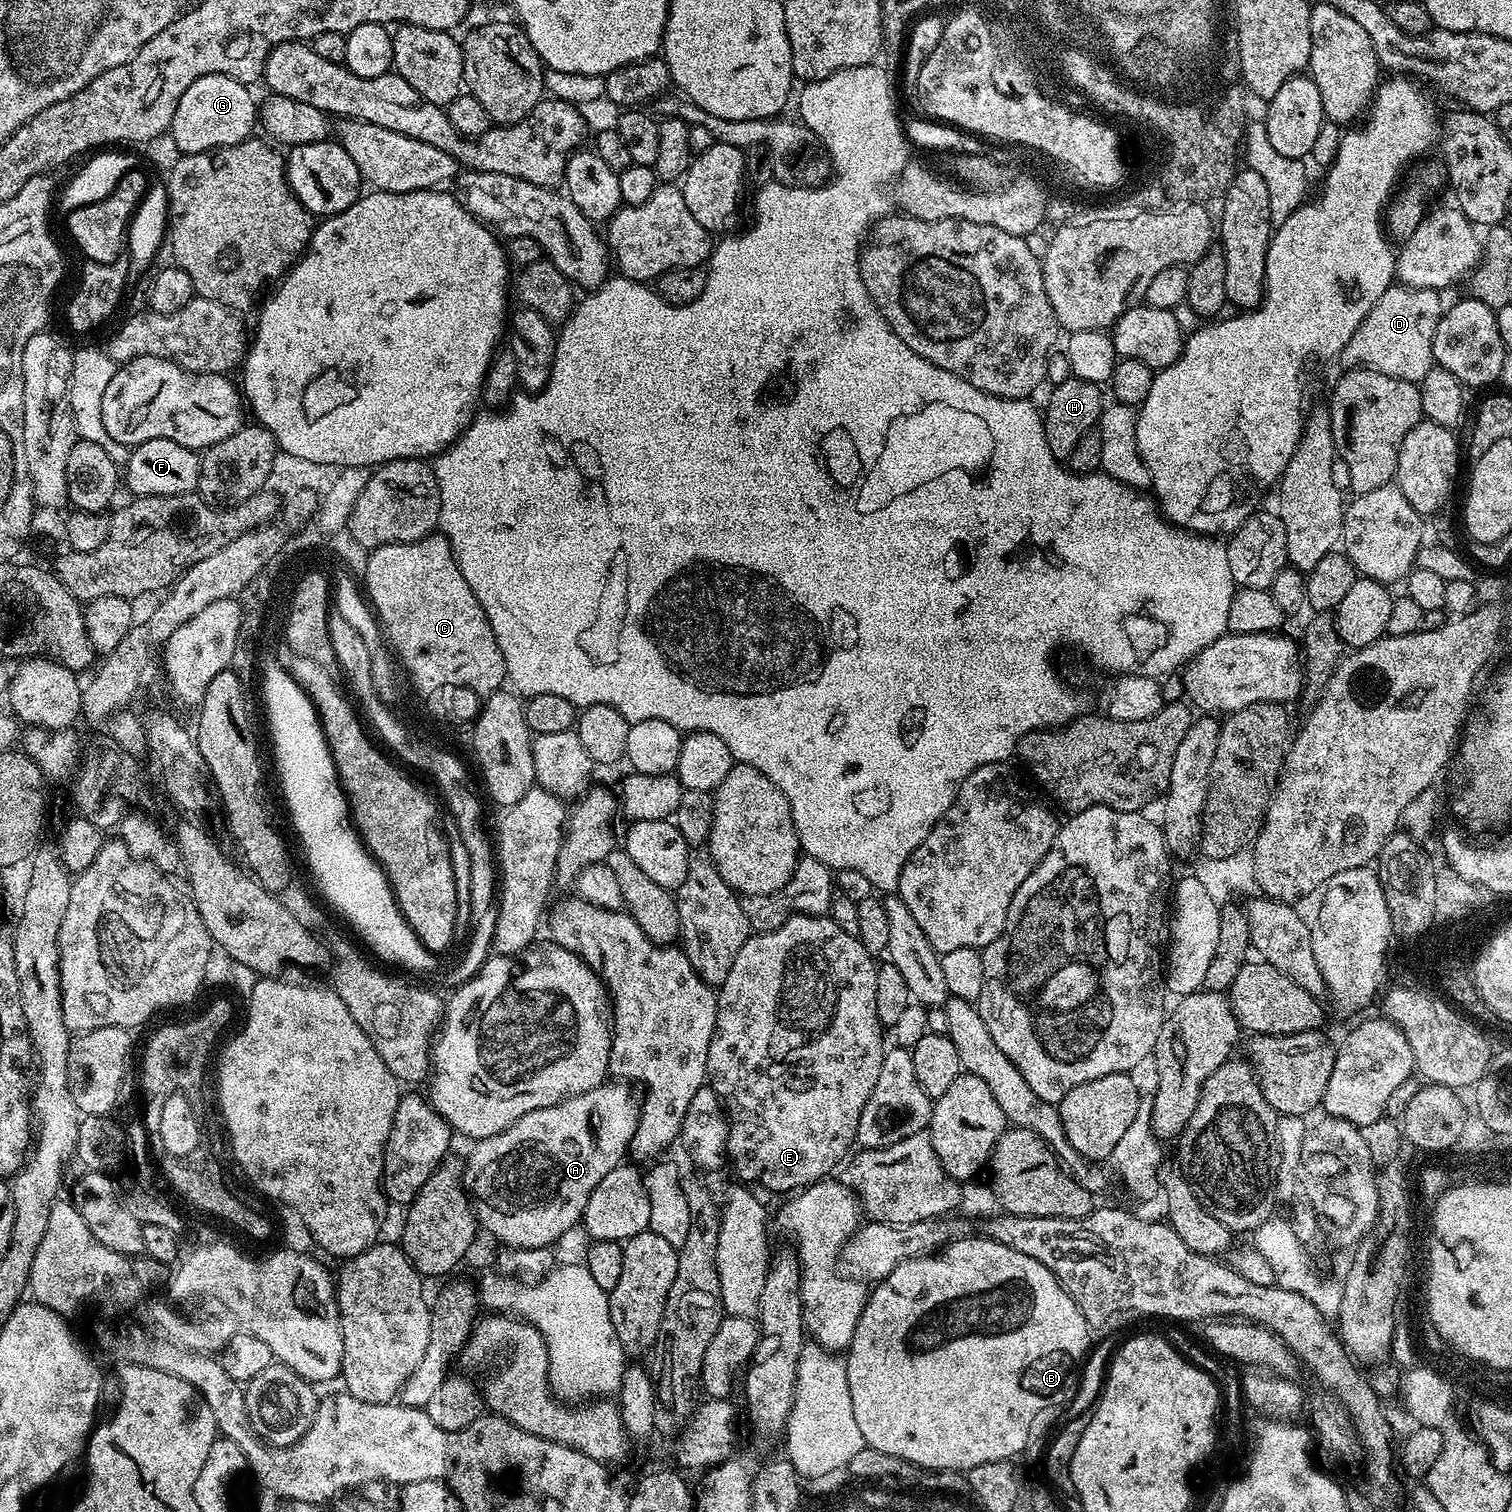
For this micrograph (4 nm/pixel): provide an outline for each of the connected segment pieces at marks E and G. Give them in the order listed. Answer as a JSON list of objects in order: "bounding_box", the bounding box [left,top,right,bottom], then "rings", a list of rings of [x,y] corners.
[{"bounding_box":[707,915,886,1194],"rings":[[[798,915],[791,916],[786,922],[782,922],[782,926],[778,926],[769,932],[757,932],[749,935],[748,941],[742,946],[742,950],[738,950],[738,958],[734,958],[734,966],[730,966],[730,974],[726,974],[726,982],[719,985],[718,995],[716,998],[716,1025],[714,1026],[714,1034],[710,1042],[710,1050],[708,1051],[708,1079],[707,1083],[720,1097],[720,1103],[723,1104],[725,1113],[728,1118],[728,1147],[726,1149],[727,1159],[732,1160],[732,1164],[736,1167],[736,1172],[741,1181],[747,1182],[749,1185],[761,1184],[764,1188],[769,1188],[772,1192],[788,1192],[784,1194],[792,1194],[797,1190],[806,1188],[810,1184],[816,1184],[819,1180],[825,1179],[829,1175],[828,1172],[844,1155],[849,1155],[848,1147],[853,1147],[856,1144],[856,1131],[860,1125],[862,1118],[862,1106],[866,1106],[866,1101],[870,1099],[870,1093],[874,1091],[874,1086],[878,1082],[878,1070],[882,1070],[882,1058],[886,1051],[886,1032],[882,1027],[880,1019],[878,1018],[878,1010],[876,1009],[876,991],[878,990],[878,978],[876,977],[876,970],[878,964],[862,945],[859,939],[850,934],[846,934],[841,926],[836,925],[832,918],[828,915],[822,916],[806,916]]]},{"bounding_box":[170,74,258,153],"rings":[[[222,74],[200,76],[198,82],[194,82],[190,90],[182,94],[178,110],[174,110],[170,134],[174,142],[178,142],[181,153],[211,152],[213,148],[229,148],[231,144],[241,144],[243,140],[249,139],[253,135],[252,127],[255,129],[258,124],[258,100],[248,92],[251,92],[249,85],[239,84],[229,76]]]}]

